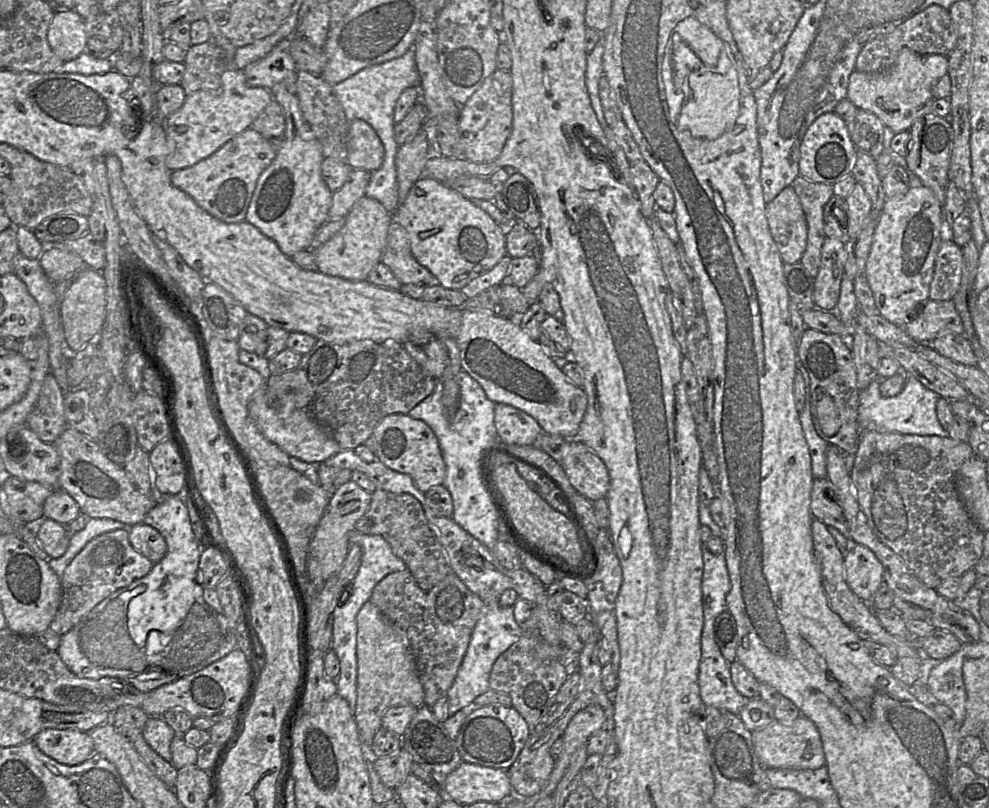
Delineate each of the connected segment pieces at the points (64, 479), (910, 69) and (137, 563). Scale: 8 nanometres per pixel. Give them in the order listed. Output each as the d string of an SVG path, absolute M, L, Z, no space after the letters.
M69 426L53 445L60 458L56 488L67 492L77 502L81 513L91 518L109 518L133 526L142 523L147 513L162 498L154 487L151 493L141 493L123 466L109 460L96 441Z
M903 48L892 67L878 73L856 69L849 76L847 98L858 108L875 114L894 133L909 130L913 122L932 111L934 84L948 73L948 58L941 54L918 54Z
M116 529L96 536L65 568L61 577L61 603L49 628L60 636L67 633L107 596L146 576L153 566L154 563L132 547L126 530Z

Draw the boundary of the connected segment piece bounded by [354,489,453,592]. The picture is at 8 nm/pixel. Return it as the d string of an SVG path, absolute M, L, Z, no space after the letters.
M377 489L372 493L368 510L355 524L355 531L365 535L380 535L391 546L413 575L417 585L430 591L452 571L449 560L439 541L439 533L429 523L421 503L410 494L394 494Z

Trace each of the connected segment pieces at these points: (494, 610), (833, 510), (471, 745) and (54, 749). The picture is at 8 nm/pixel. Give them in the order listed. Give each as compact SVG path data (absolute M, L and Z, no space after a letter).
M499 601L497 603L486 603L485 611L473 629L467 651L454 682L447 692L450 716L461 709L469 709L478 696L490 689L489 677L495 661L518 642L523 635L524 632L515 621L513 606L501 606Z
M827 478L814 479L810 512L814 519L838 529L847 539L850 539L843 509L834 493L833 484Z
M491 704L474 710L465 718L455 739L463 762L508 770L520 755L532 730L513 707Z
M45 729L32 742L45 755L67 766L80 765L96 753L89 733L77 729Z

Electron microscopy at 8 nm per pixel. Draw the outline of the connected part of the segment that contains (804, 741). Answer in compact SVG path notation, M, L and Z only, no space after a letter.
M800 715L791 725L782 725L777 720L752 732L752 741L758 760L764 769L815 770L826 765L820 732L807 717Z

